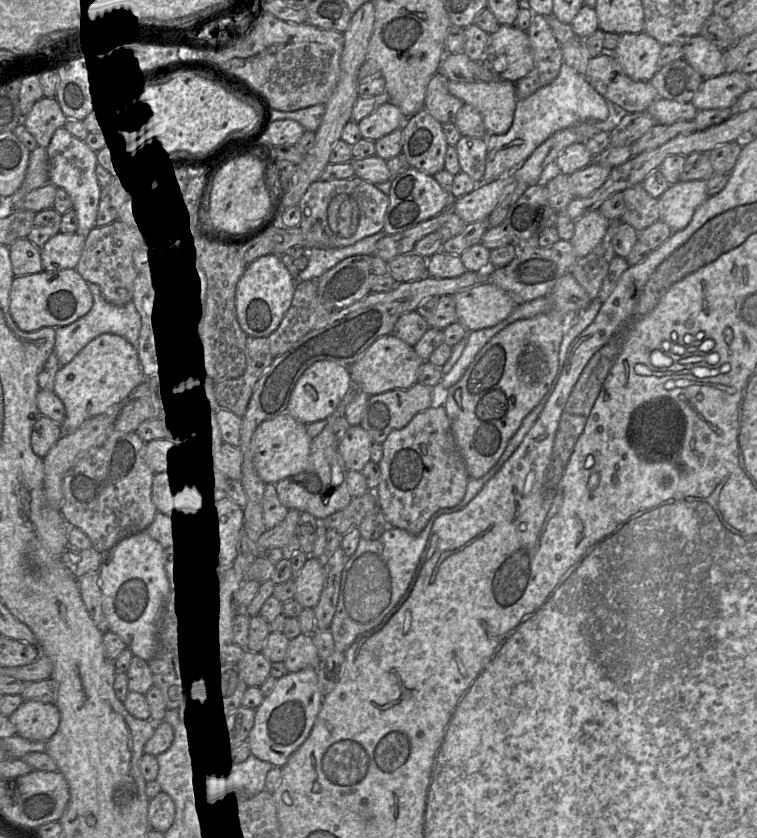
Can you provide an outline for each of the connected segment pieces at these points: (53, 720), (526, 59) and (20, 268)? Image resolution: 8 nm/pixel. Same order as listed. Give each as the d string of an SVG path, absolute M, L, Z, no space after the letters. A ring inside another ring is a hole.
M24 701L10 716L17 734L33 741L47 742L60 724L60 711L55 703Z
M500 25L495 32L489 34L489 40L482 60L474 62L481 62L500 79L516 83L519 79L524 78L534 66L534 52L527 32L514 25Z
M28 238L16 240L9 246L12 271L15 277L42 272L40 249Z

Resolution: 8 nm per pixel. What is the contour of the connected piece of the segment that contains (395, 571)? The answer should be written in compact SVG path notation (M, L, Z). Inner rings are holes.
M550 387L540 403L524 418L521 426L510 439L497 463L483 477L469 479L465 495L459 504L435 512L418 535L412 535L397 527L389 527L376 540L370 541L361 537L355 553L347 558L343 568L338 604L329 628L336 650L345 653L348 647L360 635L377 626L394 608L406 591L421 556L426 549L434 521L443 514L456 512L464 508L479 493L487 481L501 469L506 458L508 457L509 459L516 451L534 425L552 391L553 387Z

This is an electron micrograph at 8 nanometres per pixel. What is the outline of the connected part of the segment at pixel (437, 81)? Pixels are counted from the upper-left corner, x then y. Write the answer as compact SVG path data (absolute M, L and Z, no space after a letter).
M437 72L426 90L424 109L441 124L454 123L463 101L453 96L448 90L449 80Z

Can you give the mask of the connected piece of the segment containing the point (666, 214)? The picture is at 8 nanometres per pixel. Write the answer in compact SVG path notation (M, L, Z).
M706 180L678 181L671 184L659 197L660 219L674 232L684 229L691 221L695 210L708 198Z

